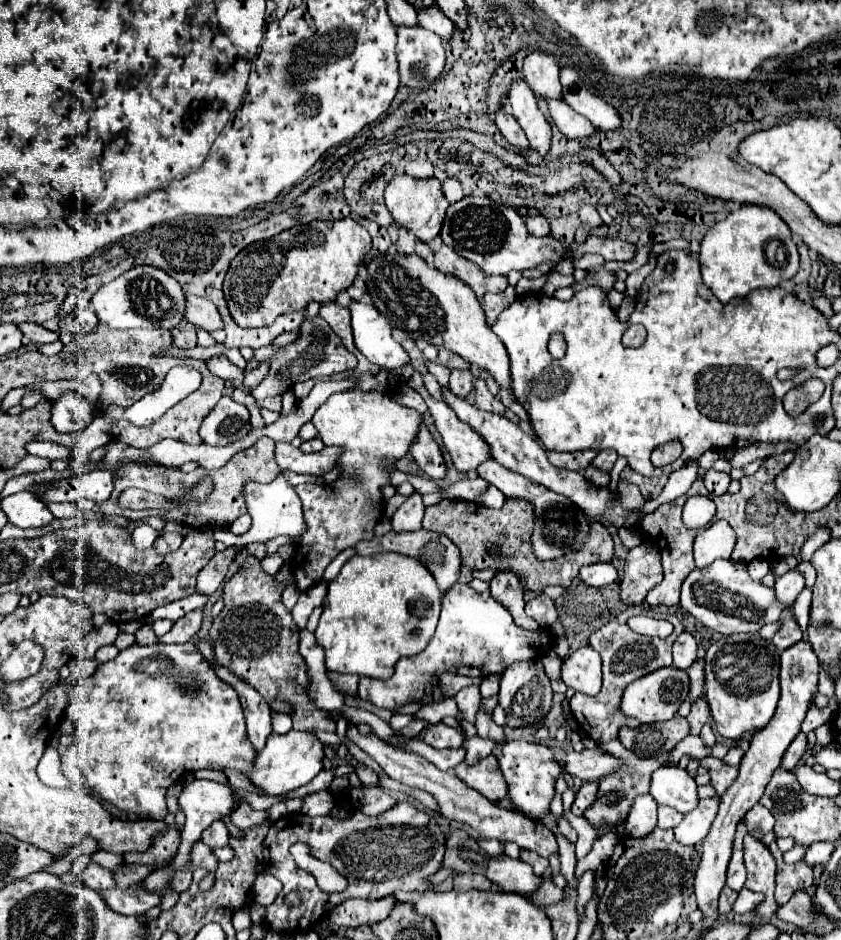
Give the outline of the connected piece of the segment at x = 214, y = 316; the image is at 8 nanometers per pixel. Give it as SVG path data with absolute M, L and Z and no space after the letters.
M185 294L185 320L193 322L195 326L213 332L223 328L223 320L217 312L217 306L207 298Z

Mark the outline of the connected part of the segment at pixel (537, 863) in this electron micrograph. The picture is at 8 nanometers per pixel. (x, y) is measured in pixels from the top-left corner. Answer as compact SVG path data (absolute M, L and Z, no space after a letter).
M521 850L521 860L531 863L535 875L539 877L542 877L543 872L550 866L548 859L527 850Z

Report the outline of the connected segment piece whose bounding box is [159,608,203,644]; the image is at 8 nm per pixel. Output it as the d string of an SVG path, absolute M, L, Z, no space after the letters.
M203 608L191 610L189 614L185 614L183 618L179 618L173 624L173 628L159 638L159 642L163 642L163 644L189 642L199 632L199 628L201 628L201 616L203 616Z

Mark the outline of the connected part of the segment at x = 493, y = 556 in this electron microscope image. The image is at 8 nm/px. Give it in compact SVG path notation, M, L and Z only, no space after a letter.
M507 498L503 508L491 510L475 502L465 500L441 500L435 506L425 510L423 528L431 532L445 534L461 550L461 560L471 570L513 570L525 588L541 592L545 586L563 586L569 588L571 580L579 574L579 568L593 562L611 562L613 558L613 540L607 528L599 522L589 524L589 538L583 542L581 550L569 552L555 560L539 560L531 548L531 522L533 506L519 498Z

